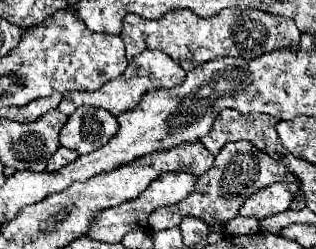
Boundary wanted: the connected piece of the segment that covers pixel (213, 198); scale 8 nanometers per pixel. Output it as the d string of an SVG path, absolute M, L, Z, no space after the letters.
M231 142L227 144L217 156L215 162L211 166L211 170L207 170L207 174L199 176L195 182L193 192L183 198L177 204L171 206L163 206L151 212L149 216L149 228L151 230L169 230L181 224L183 218L193 216L199 218L207 224L221 224L221 222L229 222L231 218L235 218L239 214L241 204L255 194L255 190L267 188L275 182L295 182L297 178L281 164L275 162L269 154L263 154L259 150L255 150L255 146L251 146L251 142Z

